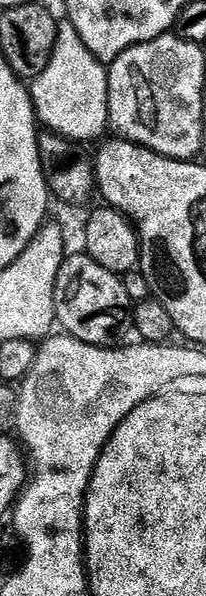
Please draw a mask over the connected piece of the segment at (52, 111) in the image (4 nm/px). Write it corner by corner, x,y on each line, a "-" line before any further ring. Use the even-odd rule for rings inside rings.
72,22
60,23
51,64
32,79
31,97
38,123
46,131
65,139
97,138
110,129
108,69
83,44

